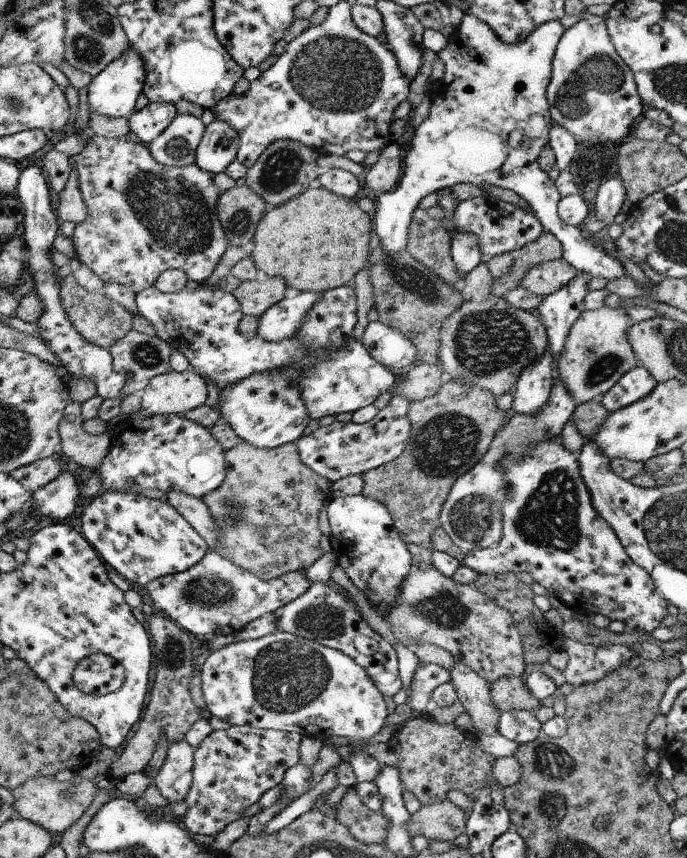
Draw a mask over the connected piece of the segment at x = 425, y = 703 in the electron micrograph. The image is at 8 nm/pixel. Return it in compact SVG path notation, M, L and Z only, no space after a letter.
M432 663L417 665L411 678L409 703L411 711L421 712L430 709L430 695L439 684L450 681L449 672Z

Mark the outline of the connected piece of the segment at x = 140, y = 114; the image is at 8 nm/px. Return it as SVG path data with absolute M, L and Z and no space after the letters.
M148 103L127 117L130 136L147 145L165 131L175 116L176 110L171 104Z

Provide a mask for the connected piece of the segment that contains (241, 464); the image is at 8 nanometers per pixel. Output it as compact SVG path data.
M243 441L224 452L224 466L226 476L222 484L201 498L209 508L218 529L218 544L209 551L219 554L263 581L277 579L292 571L304 570L322 556L319 549L322 534L317 527L317 521L321 504L330 499L331 483L300 462L294 443L267 449L254 448Z

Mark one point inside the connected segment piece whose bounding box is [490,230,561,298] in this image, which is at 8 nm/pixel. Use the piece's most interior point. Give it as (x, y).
(545, 248)

